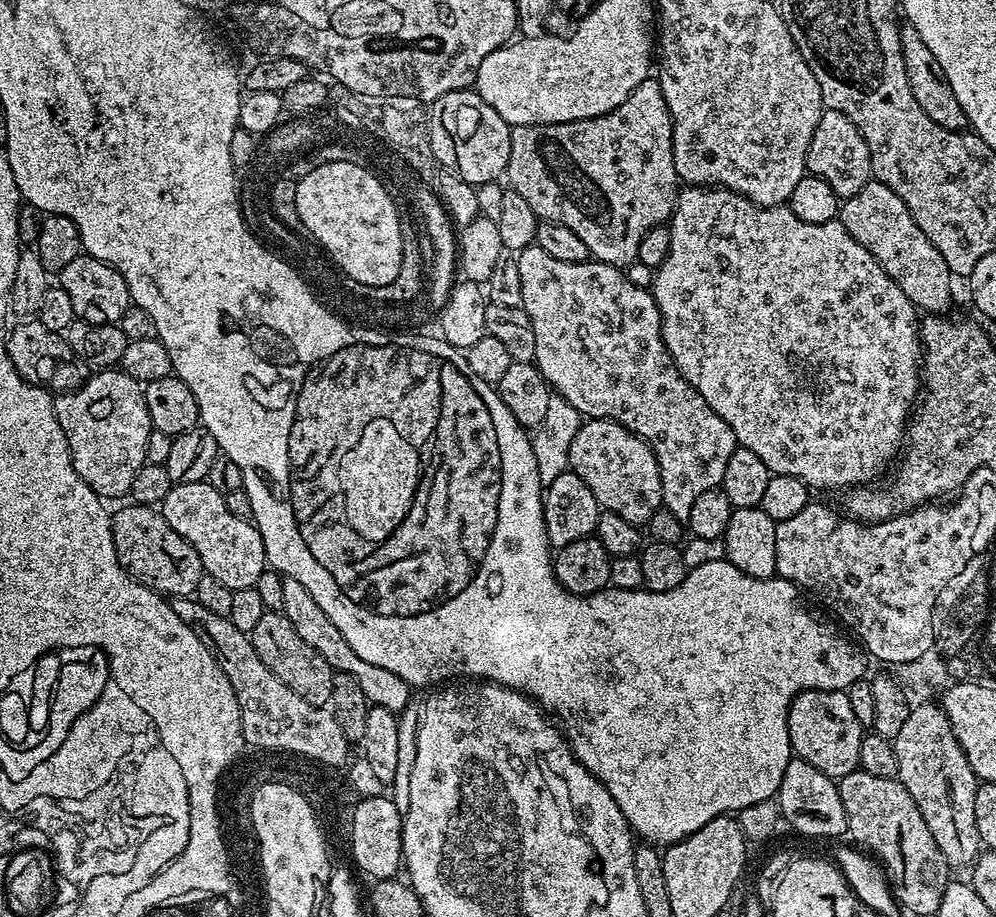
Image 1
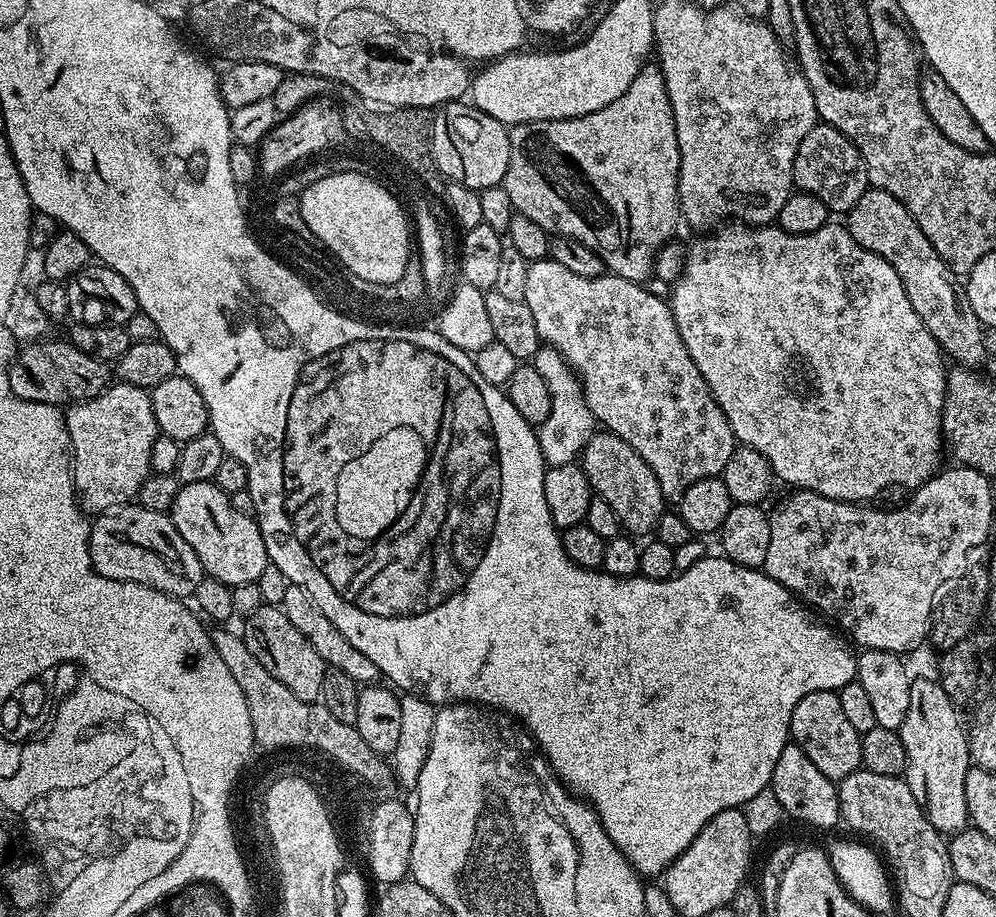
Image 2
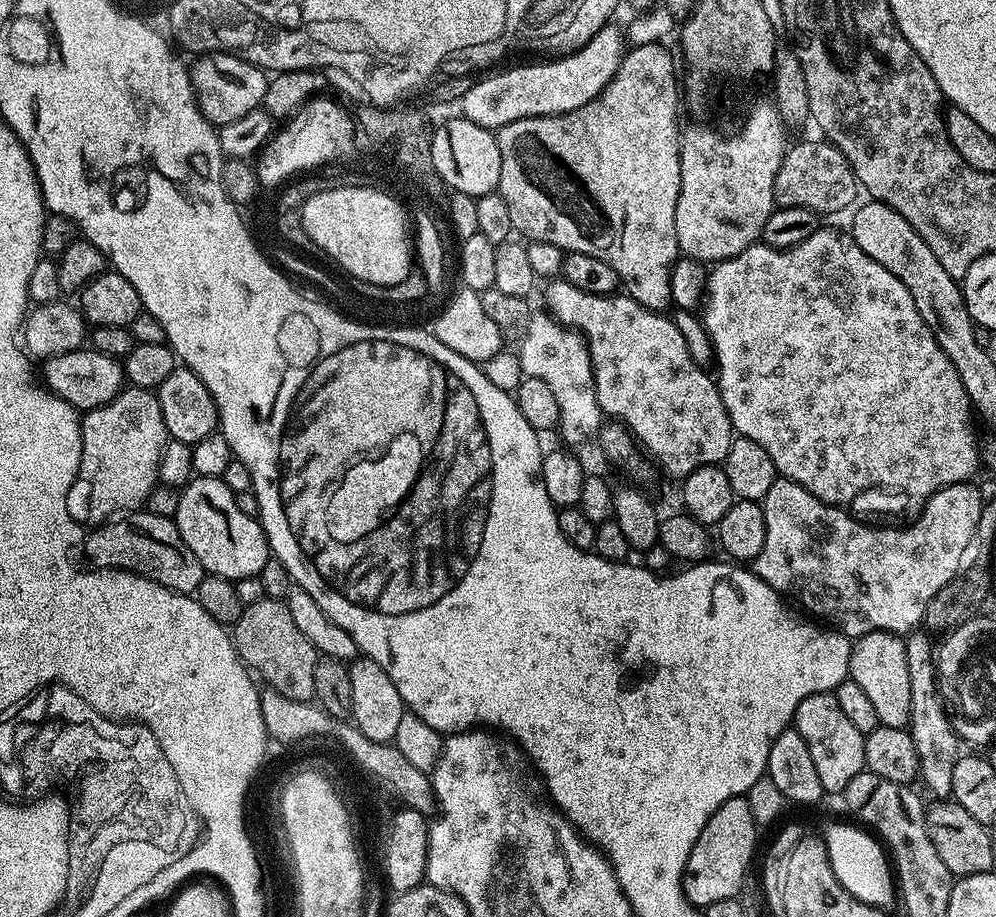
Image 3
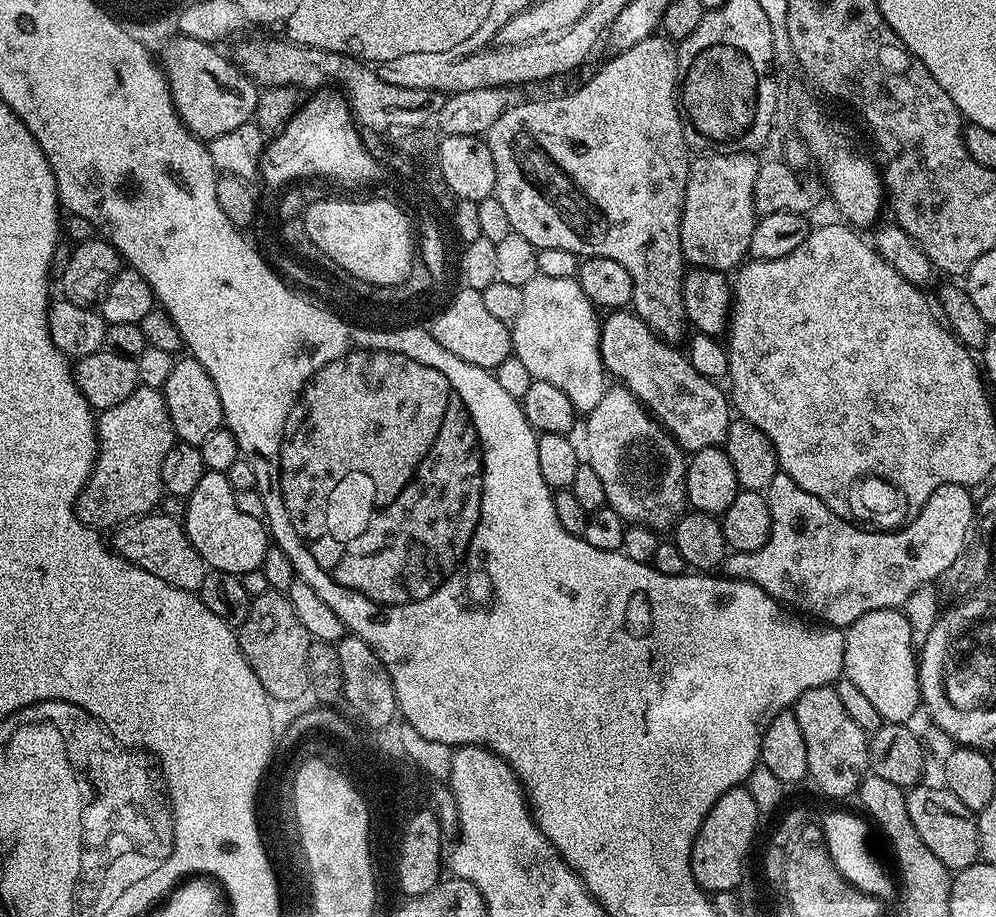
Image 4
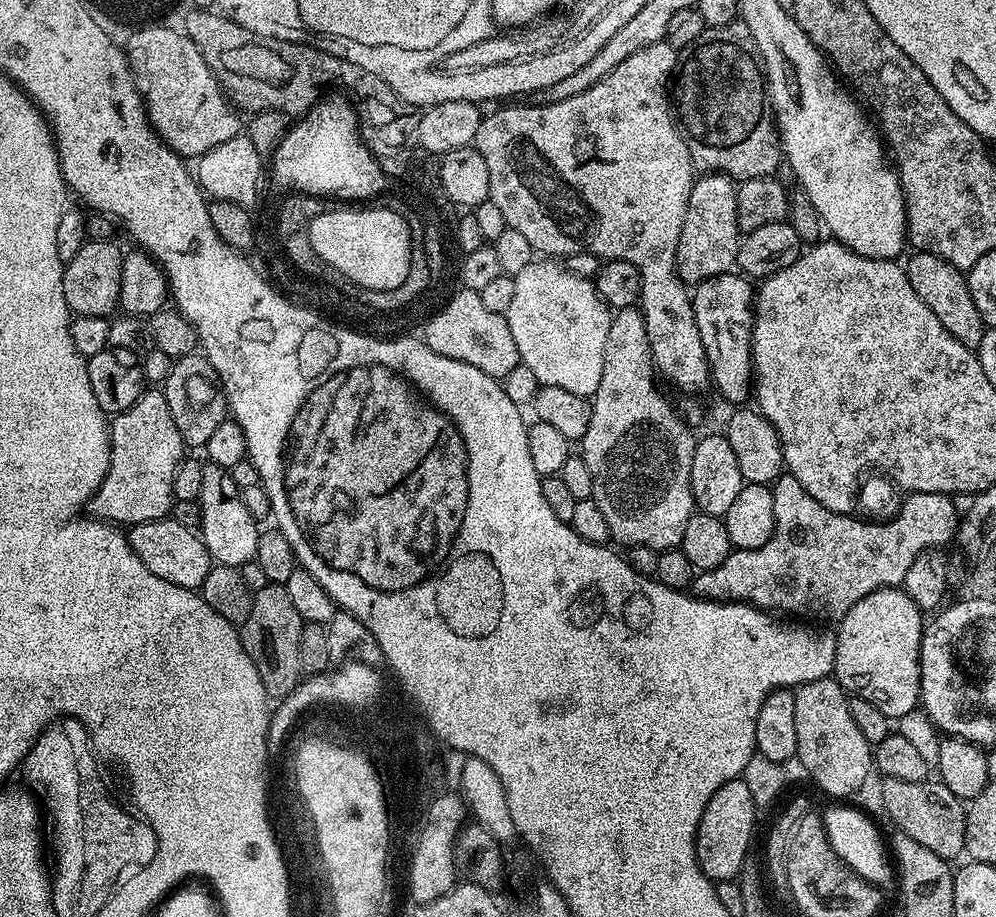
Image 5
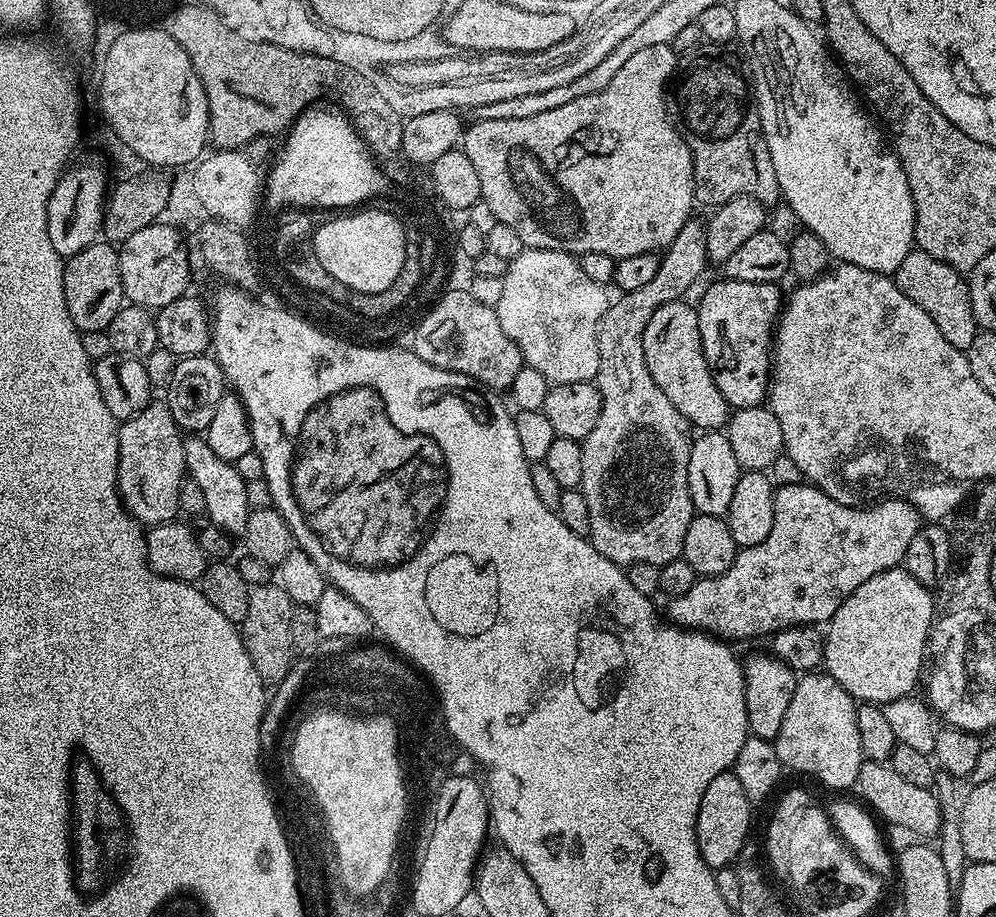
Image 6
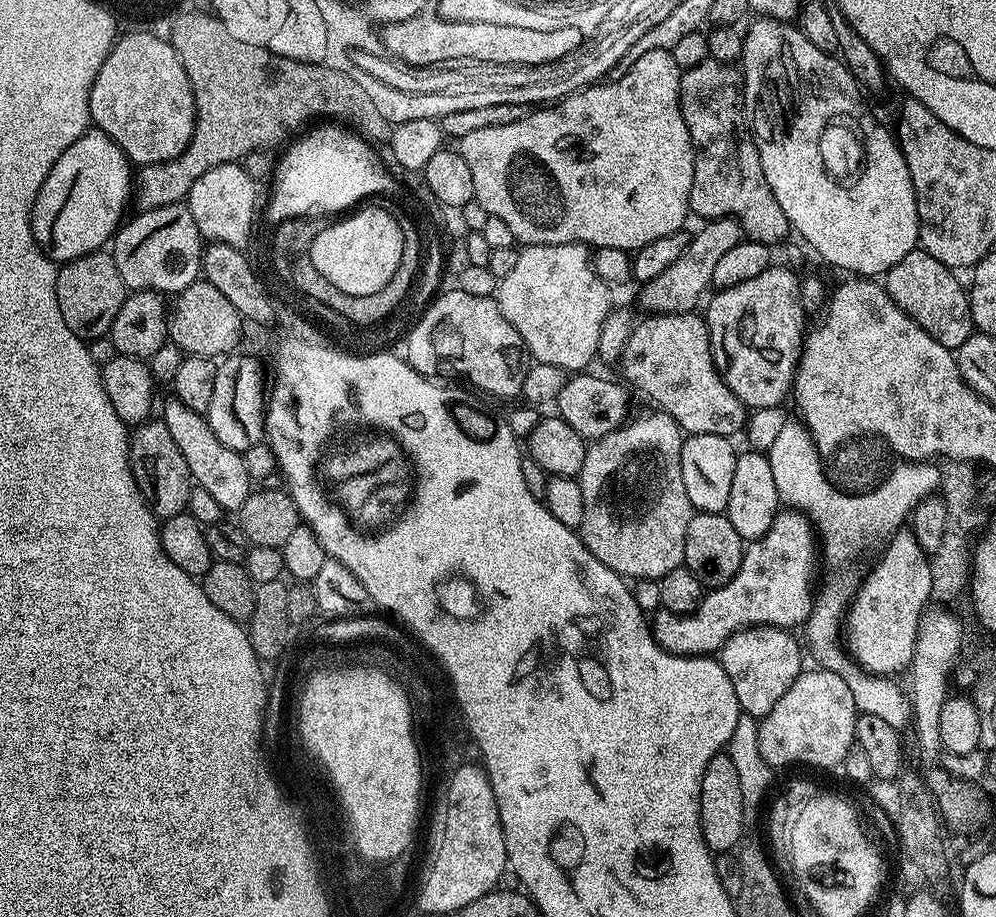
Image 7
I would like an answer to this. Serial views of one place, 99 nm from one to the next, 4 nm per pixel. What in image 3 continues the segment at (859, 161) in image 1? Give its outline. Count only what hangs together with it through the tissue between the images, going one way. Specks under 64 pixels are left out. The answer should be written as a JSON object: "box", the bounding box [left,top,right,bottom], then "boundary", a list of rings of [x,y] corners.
{"box":[774,138,858,214],"boundary":[[[823,138],[795,144],[785,151],[782,166],[778,166],[778,174],[774,178],[777,205],[782,208],[808,208],[817,214],[840,212],[848,207],[851,209],[857,203],[858,185],[854,170],[842,150]]]}

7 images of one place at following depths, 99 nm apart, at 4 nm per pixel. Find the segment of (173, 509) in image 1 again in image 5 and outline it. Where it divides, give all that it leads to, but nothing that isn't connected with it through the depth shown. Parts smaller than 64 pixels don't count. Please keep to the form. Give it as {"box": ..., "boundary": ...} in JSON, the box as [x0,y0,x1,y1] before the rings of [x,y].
{"box":[198,462,261,568],"boundary":[[[211,462],[204,464],[202,494],[198,501],[200,505],[198,535],[203,540],[212,561],[231,568],[240,568],[255,561],[261,533],[261,529],[256,528],[256,520],[252,517],[247,502],[240,496],[243,496],[242,489],[234,482],[229,469],[219,468],[217,464]]]}

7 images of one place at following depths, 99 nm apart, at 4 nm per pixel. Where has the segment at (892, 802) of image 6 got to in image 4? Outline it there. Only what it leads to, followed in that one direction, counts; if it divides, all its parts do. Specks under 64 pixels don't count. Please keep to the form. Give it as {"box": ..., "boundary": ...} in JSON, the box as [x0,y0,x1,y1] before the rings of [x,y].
{"box":[906,782,980,870],"boundary":[[[921,782],[915,788],[907,789],[906,810],[910,814],[910,822],[914,822],[914,830],[926,846],[949,870],[968,868],[977,863],[980,856],[980,843],[976,829],[976,816],[947,787],[931,788],[928,782]]]}

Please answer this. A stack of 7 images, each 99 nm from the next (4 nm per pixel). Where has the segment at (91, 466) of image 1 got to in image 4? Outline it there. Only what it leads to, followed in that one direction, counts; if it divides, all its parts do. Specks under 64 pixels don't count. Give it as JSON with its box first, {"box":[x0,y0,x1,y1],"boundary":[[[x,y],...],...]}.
{"box":[74,386,177,530],"boundary":[[[141,386],[118,406],[103,409],[96,421],[96,438],[96,464],[74,500],[76,519],[89,528],[112,530],[149,515],[162,499],[162,462],[166,462],[166,454],[177,443],[163,391]]]}

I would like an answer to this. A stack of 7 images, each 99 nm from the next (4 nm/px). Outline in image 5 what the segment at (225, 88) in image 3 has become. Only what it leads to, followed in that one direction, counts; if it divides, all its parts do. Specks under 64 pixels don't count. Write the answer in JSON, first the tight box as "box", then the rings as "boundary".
{"box":[126,26,242,158],"boundary":[[[149,26],[132,32],[127,37],[128,44],[126,43],[128,65],[132,68],[132,79],[144,98],[144,109],[148,112],[148,120],[156,135],[179,156],[199,158],[214,150],[214,146],[222,146],[222,142],[230,142],[230,138],[241,135],[242,120],[236,117],[237,109],[224,95],[224,90],[210,66],[206,66],[206,58],[202,58],[198,46],[194,46],[192,39],[185,36],[183,31],[176,29],[175,32],[168,27]]]}

